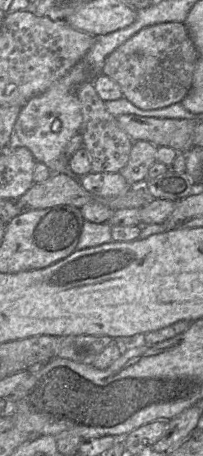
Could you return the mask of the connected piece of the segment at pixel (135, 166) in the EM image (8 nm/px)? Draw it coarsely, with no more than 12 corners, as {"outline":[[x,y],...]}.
{"outline":[[133,143],[127,164],[119,173],[131,187],[144,182],[156,162],[157,147]]}

